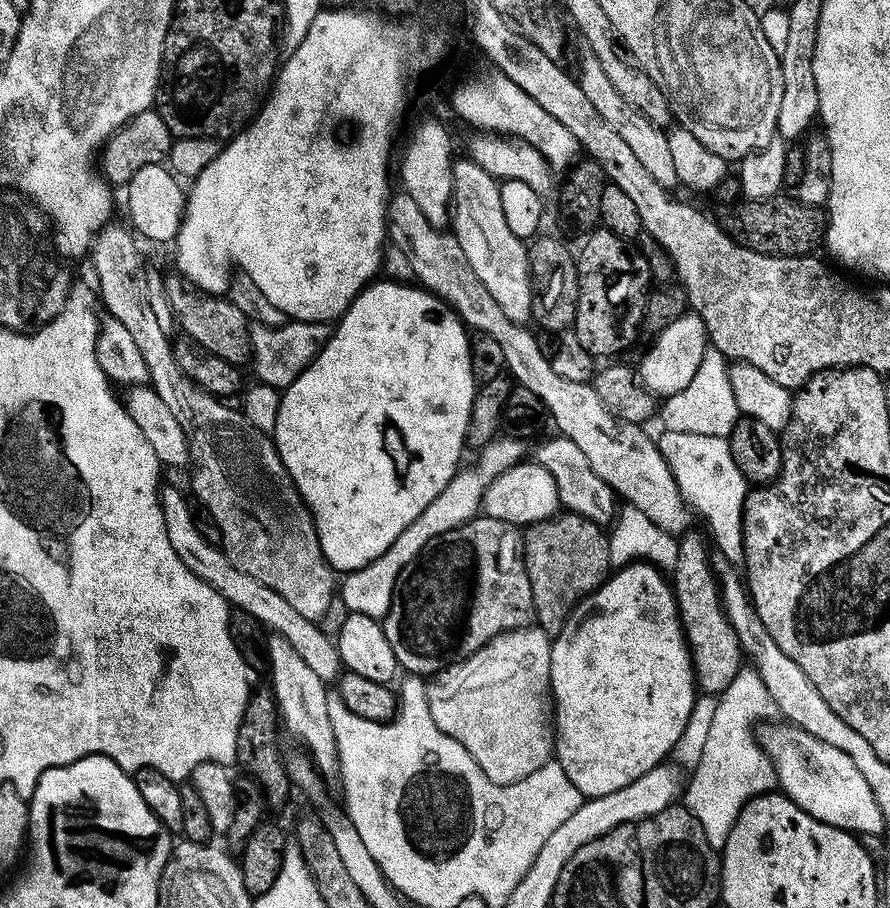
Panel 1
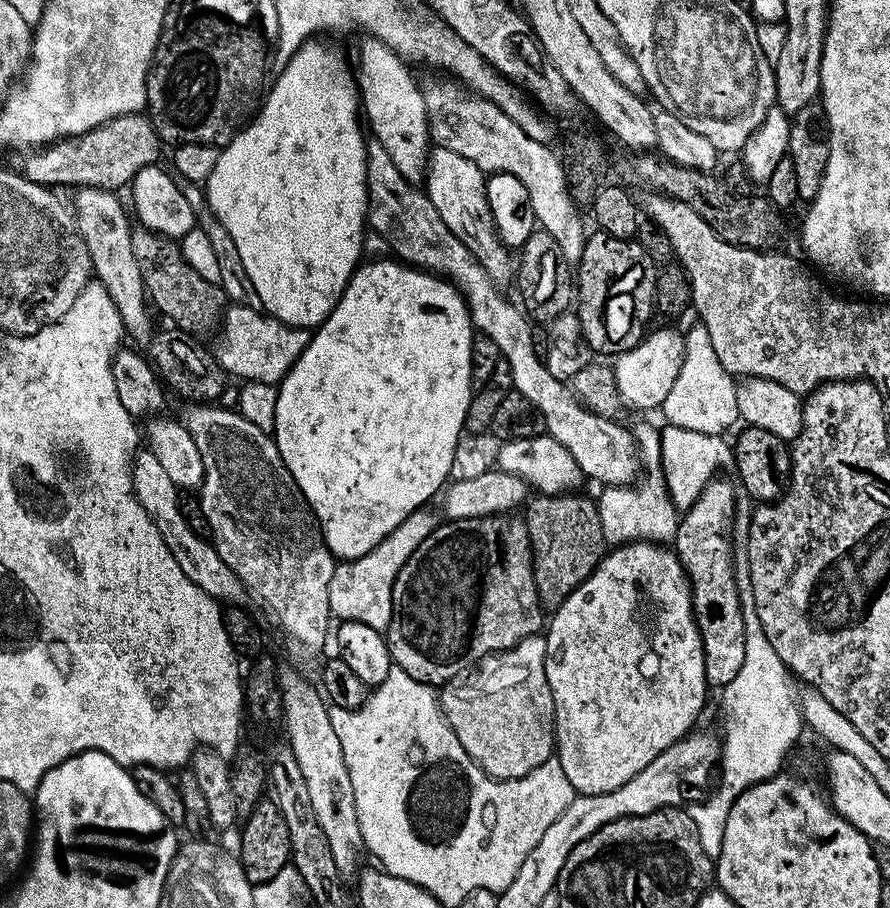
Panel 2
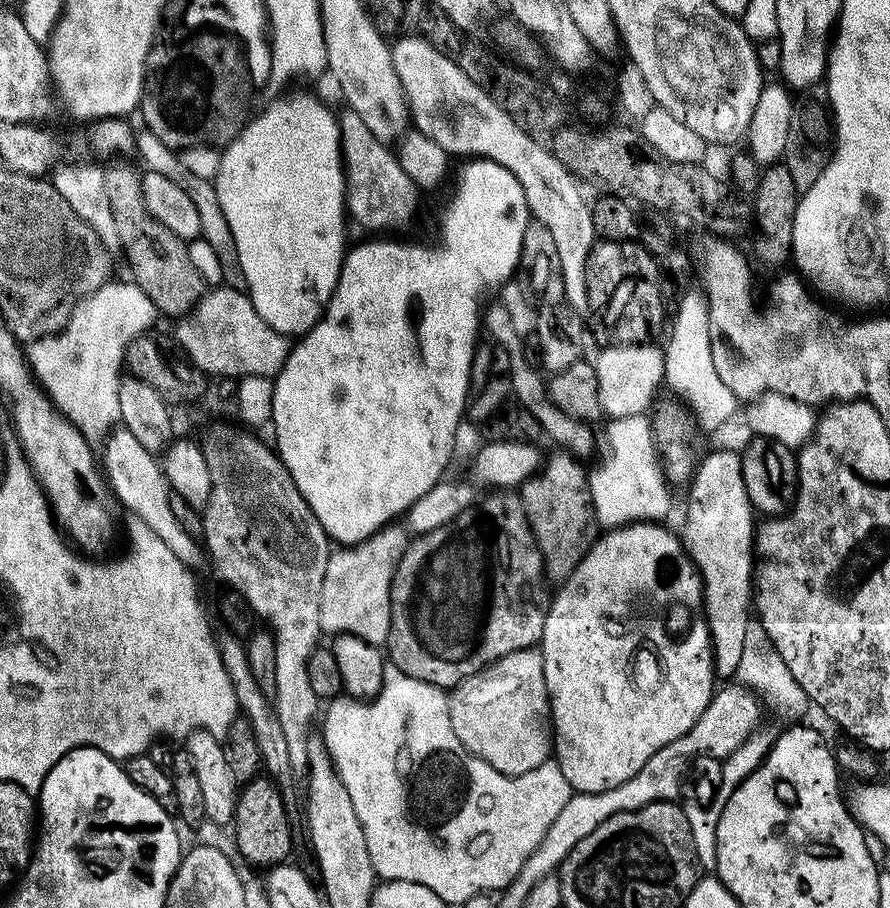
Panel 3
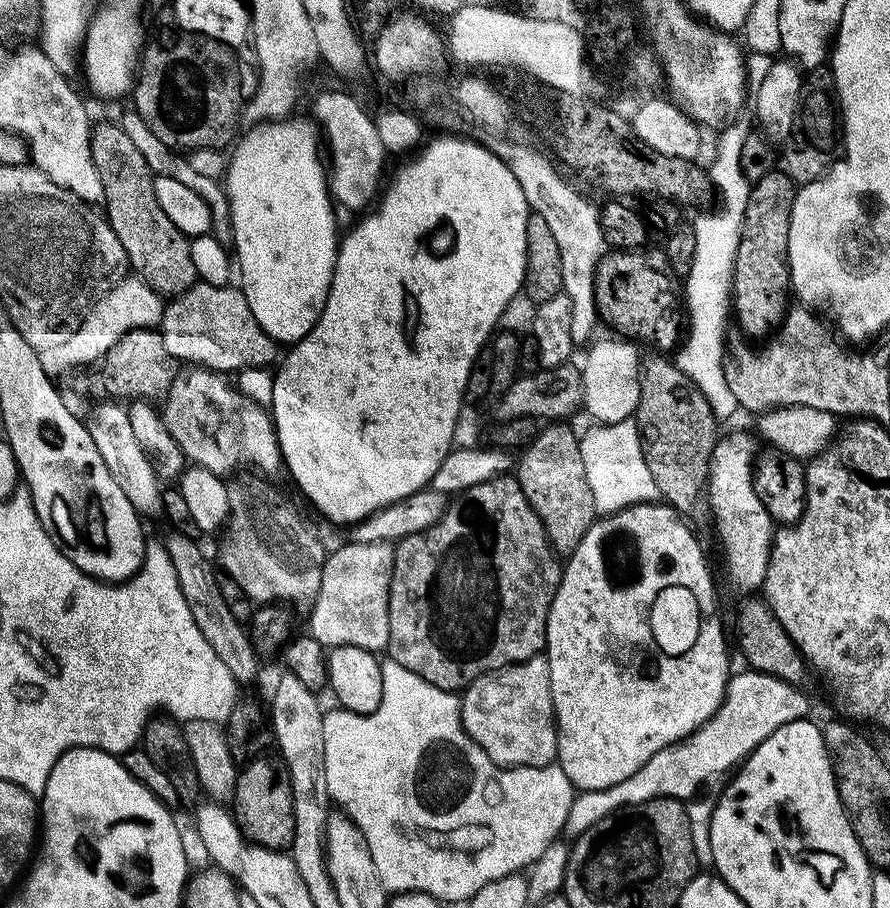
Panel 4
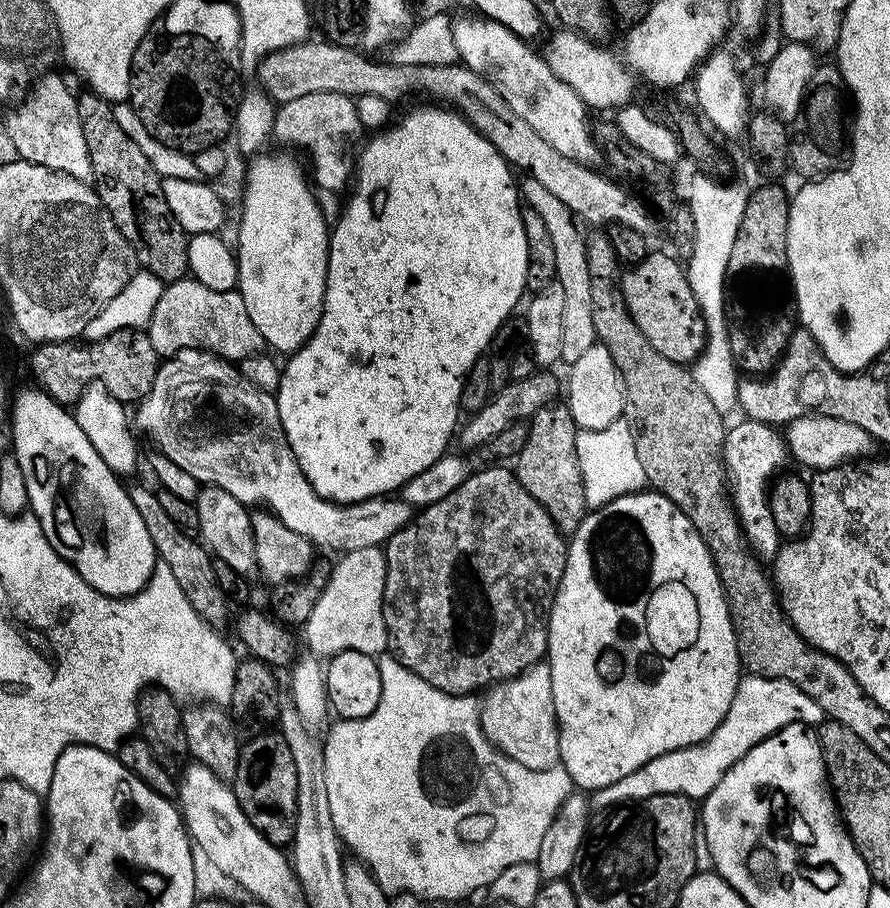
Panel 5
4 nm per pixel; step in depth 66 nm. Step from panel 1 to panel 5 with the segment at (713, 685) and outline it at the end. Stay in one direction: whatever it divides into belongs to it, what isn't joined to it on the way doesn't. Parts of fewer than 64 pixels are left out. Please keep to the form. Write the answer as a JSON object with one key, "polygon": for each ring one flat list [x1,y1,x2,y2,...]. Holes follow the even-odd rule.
{"polygon":[[740,418,733,428,731,425,724,433,724,470,730,485,732,507,736,510,751,551,764,562,775,557,782,543,769,504,770,481,784,468,783,464,790,460,785,437,776,432,779,431,773,425]]}

